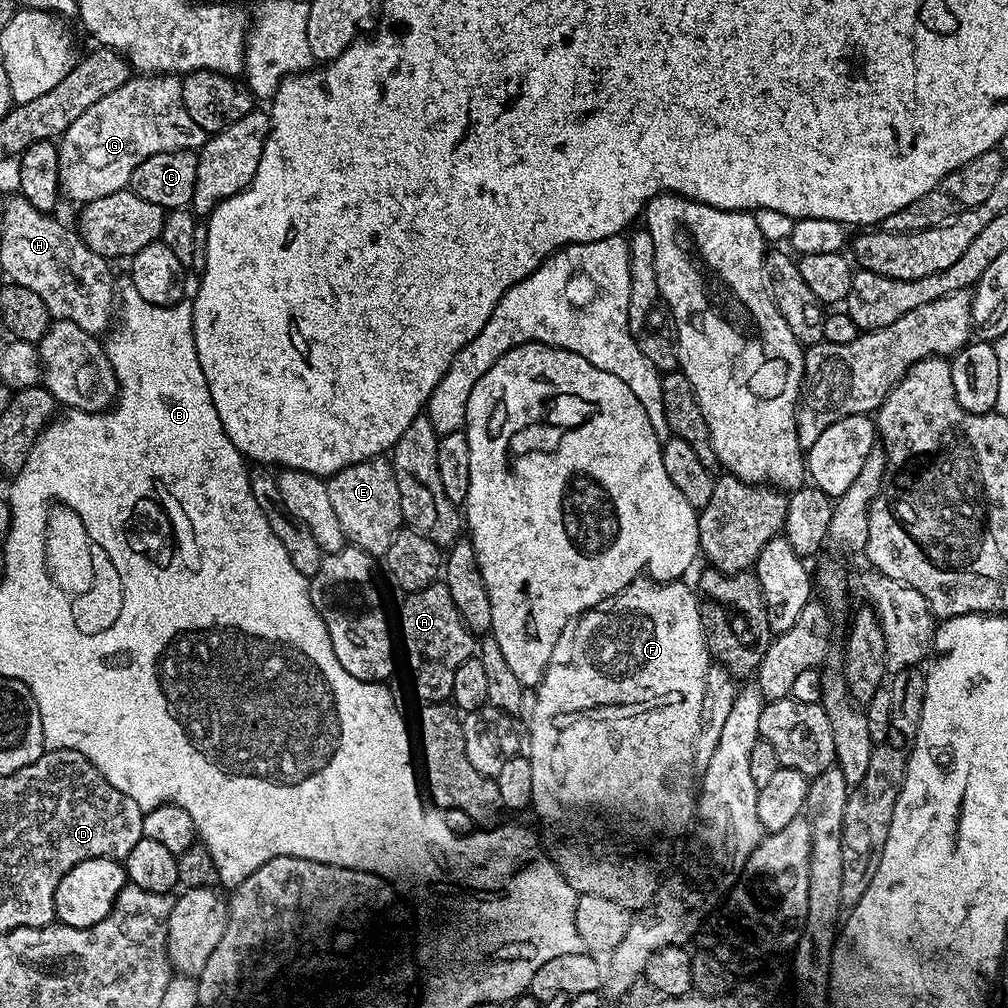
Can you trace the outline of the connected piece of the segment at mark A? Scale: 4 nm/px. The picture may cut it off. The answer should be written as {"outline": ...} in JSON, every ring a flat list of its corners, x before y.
{"outline":[[447,583,427,584,425,588,409,591,404,604,399,605,398,612,398,636,404,639,404,652,408,655,409,664,407,667,414,673,415,679,419,683,421,680,430,691,451,693,462,662,474,655,474,633,464,620]]}

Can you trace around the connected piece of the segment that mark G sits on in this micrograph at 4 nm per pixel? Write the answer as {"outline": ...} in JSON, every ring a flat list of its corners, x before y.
{"outline":[[136,74,129,78,122,86,118,86,118,90,114,90,110,94,106,94,106,98,98,98,98,102,94,102,94,106,90,106,90,110,86,110,86,114,82,114,74,122,70,122,70,126,64,131,63,136,58,140,58,178,60,179,60,190,65,197,69,196,72,200,77,200,77,205,83,206,89,204,94,198,102,198,106,194,114,194,115,192,123,192,128,188,130,182,130,174,134,174,134,170,142,162,146,162,146,158,150,158,154,154,162,154,170,150,198,150,208,141,209,133,202,130,202,126,198,126,198,122,194,122,194,118,190,118,190,110,186,110,186,106,182,102,182,80,176,74]]}

